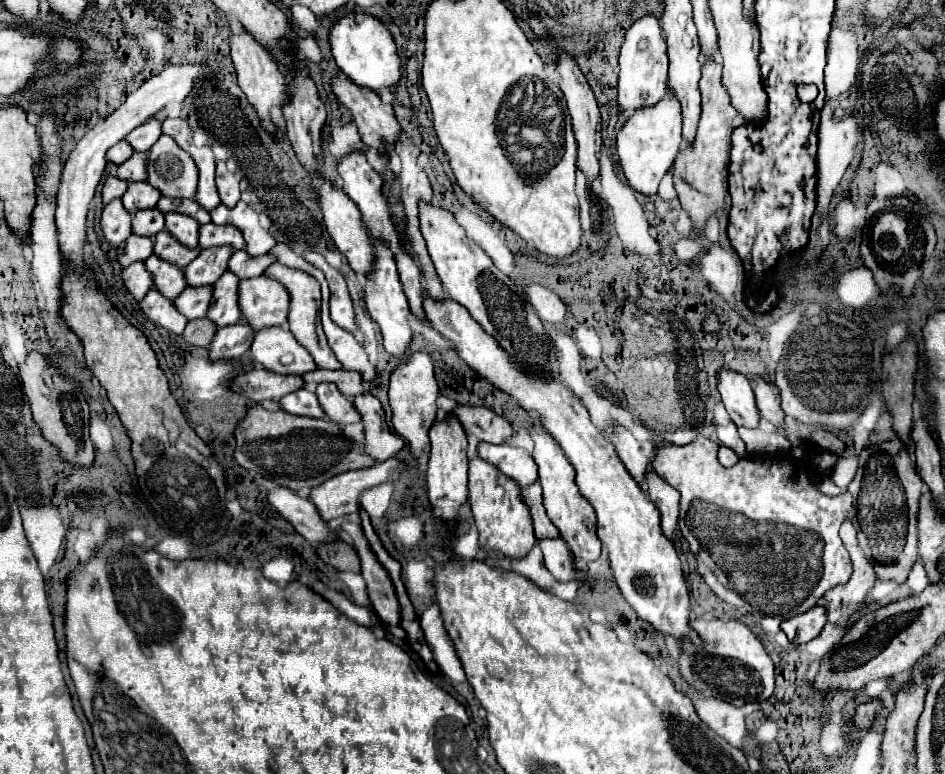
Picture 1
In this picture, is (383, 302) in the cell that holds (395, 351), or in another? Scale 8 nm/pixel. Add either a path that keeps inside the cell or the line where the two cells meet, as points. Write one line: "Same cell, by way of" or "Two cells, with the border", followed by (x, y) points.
Same cell, by way of (390, 325)

